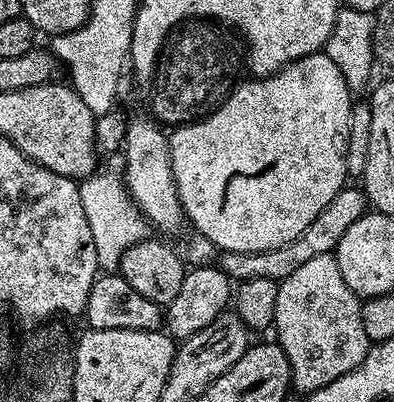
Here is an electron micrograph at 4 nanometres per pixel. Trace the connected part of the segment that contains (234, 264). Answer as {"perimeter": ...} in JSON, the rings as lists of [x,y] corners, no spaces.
{"perimeter":[[[342,188],[336,195],[336,199],[332,199],[332,203],[328,203],[328,207],[324,207],[324,211],[320,211],[320,215],[316,215],[316,219],[312,219],[312,223],[308,223],[308,227],[304,227],[304,231],[300,231],[300,235],[296,235],[292,243],[284,243],[284,247],[276,247],[272,251],[223,252],[220,267],[235,282],[248,279],[272,279],[280,282],[288,275],[292,275],[292,271],[298,270],[302,264],[316,259],[316,255],[334,253],[338,248],[340,238],[344,236],[344,231],[348,231],[348,227],[352,227],[352,223],[356,223],[356,219],[360,219],[368,209],[366,195],[361,188],[350,188]]]}

